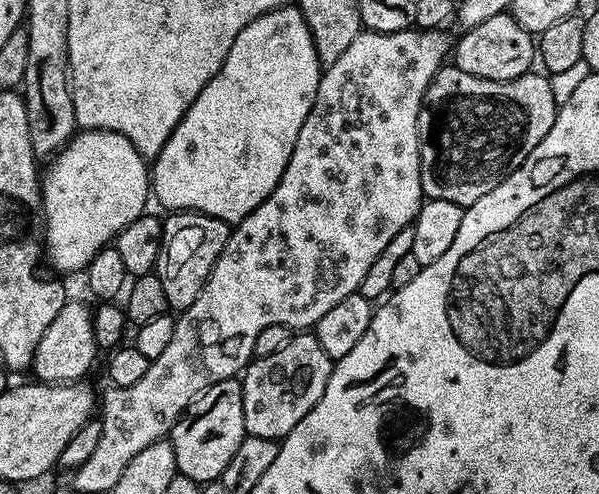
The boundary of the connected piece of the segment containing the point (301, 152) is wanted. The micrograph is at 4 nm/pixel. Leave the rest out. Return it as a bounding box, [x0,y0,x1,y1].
[201,27,449,330]

